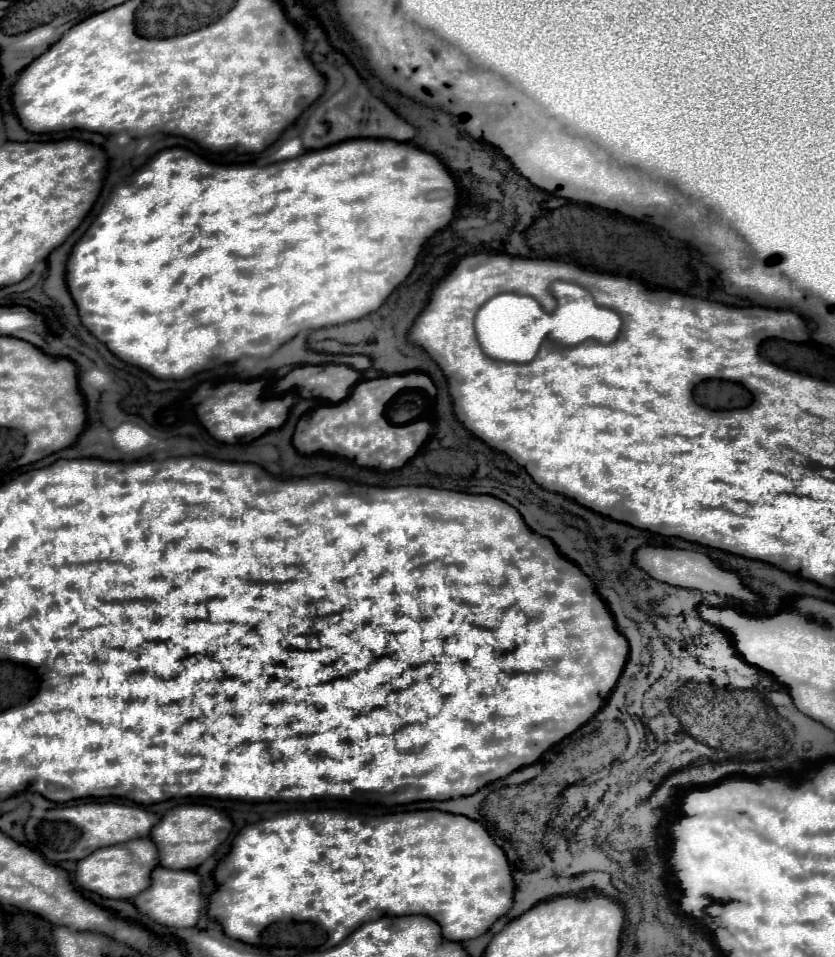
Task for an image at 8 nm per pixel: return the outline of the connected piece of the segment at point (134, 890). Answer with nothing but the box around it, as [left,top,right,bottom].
[76,838,156,898]

